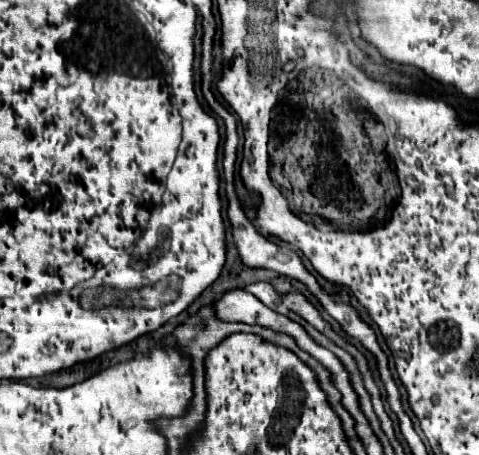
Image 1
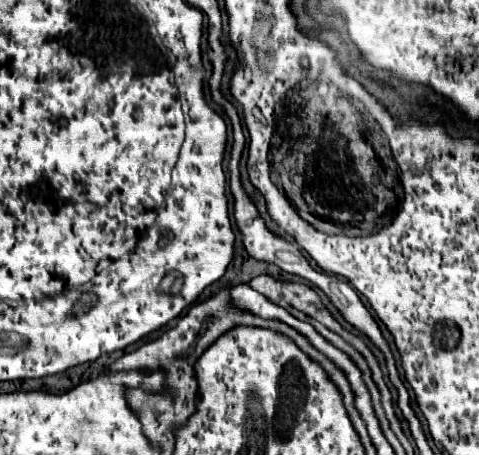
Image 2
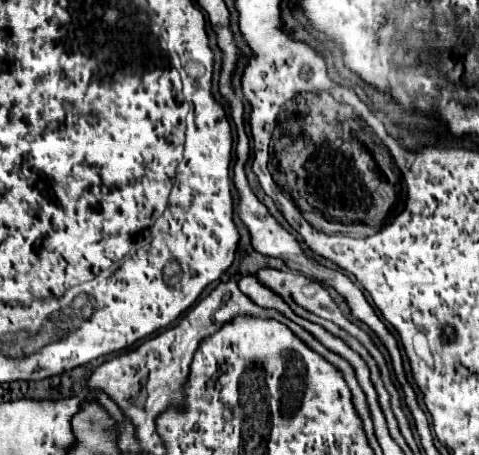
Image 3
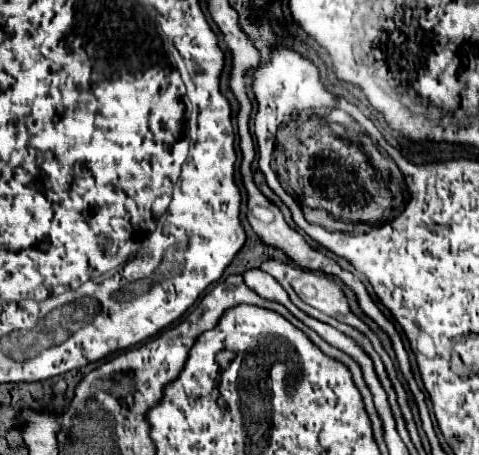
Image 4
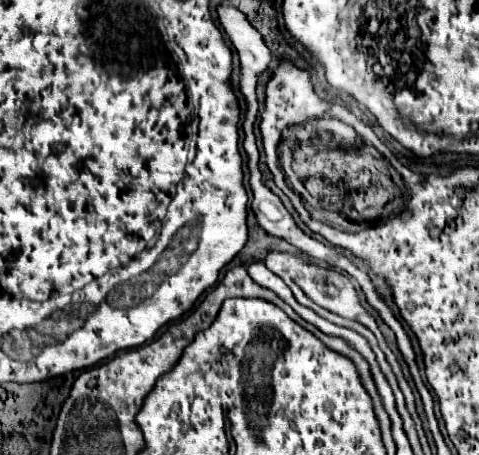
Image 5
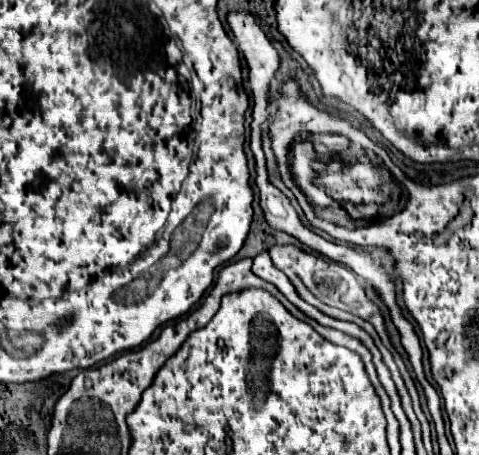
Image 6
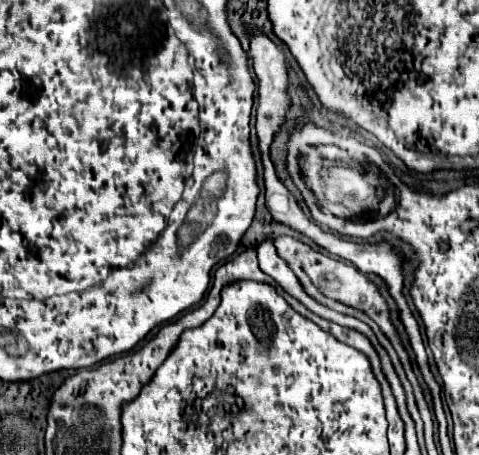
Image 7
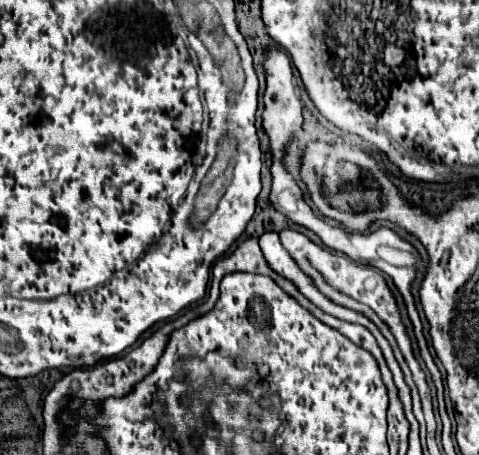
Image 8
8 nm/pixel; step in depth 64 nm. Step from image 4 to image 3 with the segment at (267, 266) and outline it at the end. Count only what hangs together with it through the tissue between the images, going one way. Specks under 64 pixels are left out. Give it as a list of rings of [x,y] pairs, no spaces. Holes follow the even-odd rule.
[[[262,268],[260,272],[258,272],[258,280],[260,280],[260,284],[264,284],[266,288],[270,288],[270,290],[276,290],[278,294],[282,294],[282,298],[284,298],[284,302],[298,314],[298,316],[302,316],[302,318],[306,318],[306,320],[310,320],[310,322],[322,322],[322,318],[324,320],[330,320],[330,322],[334,322],[332,324],[332,330],[334,332],[342,332],[344,334],[344,330],[350,334],[350,336],[354,336],[370,354],[372,354],[372,358],[376,360],[376,364],[378,364],[378,368],[380,368],[380,374],[382,374],[382,378],[384,380],[388,380],[388,382],[392,382],[392,376],[390,376],[390,370],[388,370],[388,366],[386,366],[386,360],[384,360],[384,356],[380,354],[380,350],[374,346],[374,342],[370,340],[370,336],[364,332],[364,330],[360,330],[356,324],[352,324],[348,318],[344,318],[342,314],[340,314],[340,310],[338,310],[338,306],[334,304],[334,300],[330,298],[330,290],[326,288],[326,286],[322,286],[320,282],[316,282],[316,280],[312,280],[312,278],[306,278],[306,276],[302,276],[302,274],[298,274],[298,272],[280,272],[280,270],[272,270],[272,268]],[[274,284],[280,284],[280,286],[276,286],[274,288]],[[284,286],[284,288],[282,288]],[[284,290],[288,292],[288,294],[284,294]],[[302,306],[302,308],[300,308]],[[306,308],[306,310],[304,310]],[[316,314],[316,316],[314,316]],[[320,316],[320,318],[318,318]],[[340,326],[340,328],[338,328]]]

